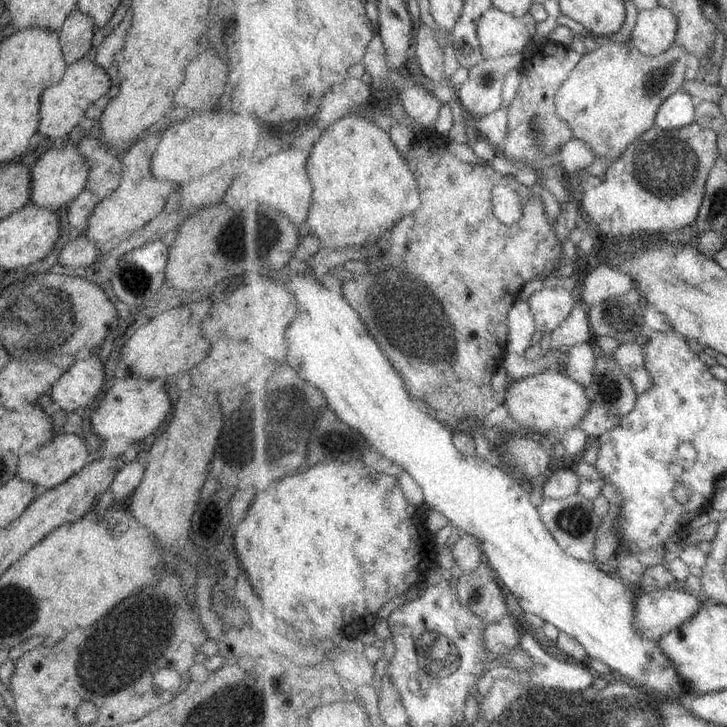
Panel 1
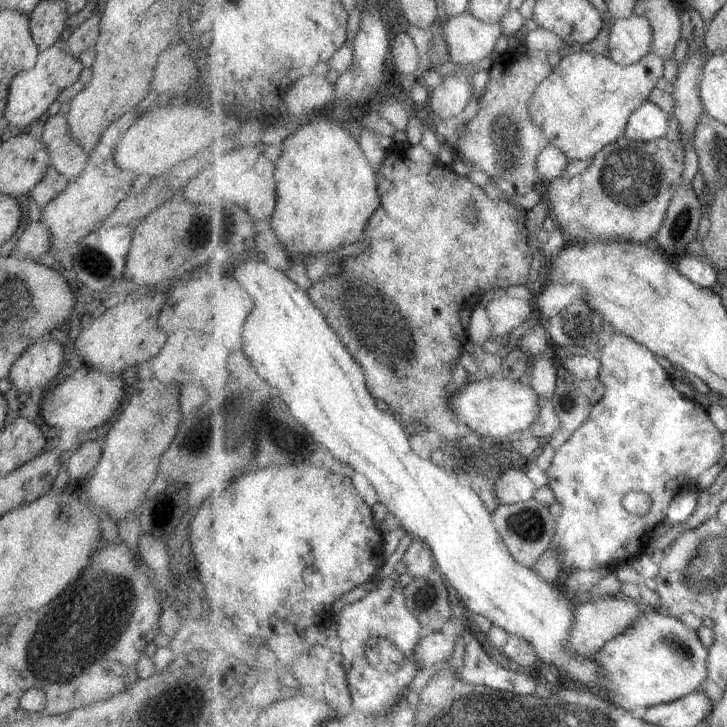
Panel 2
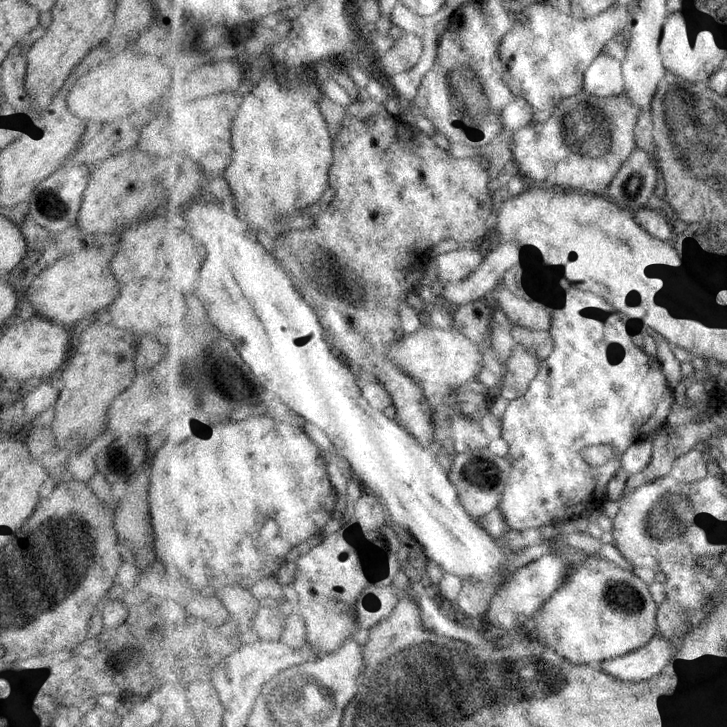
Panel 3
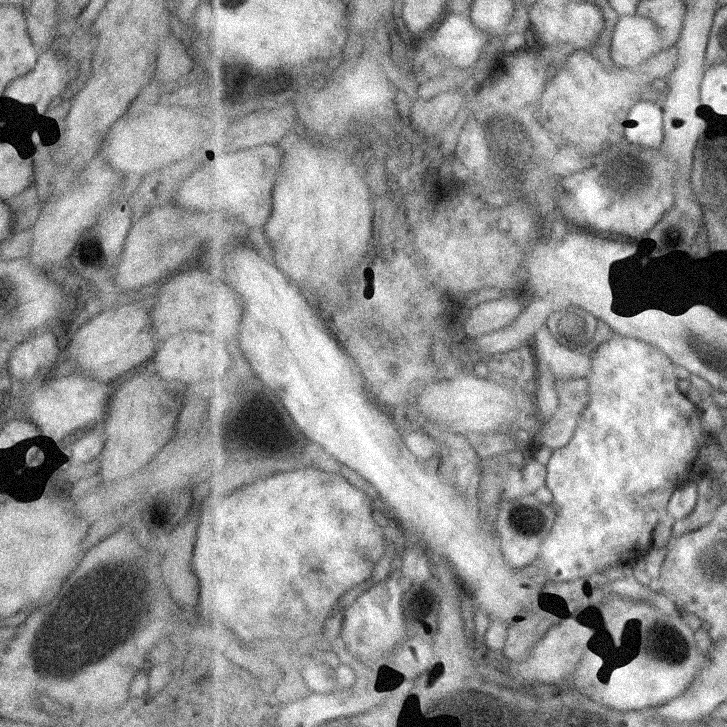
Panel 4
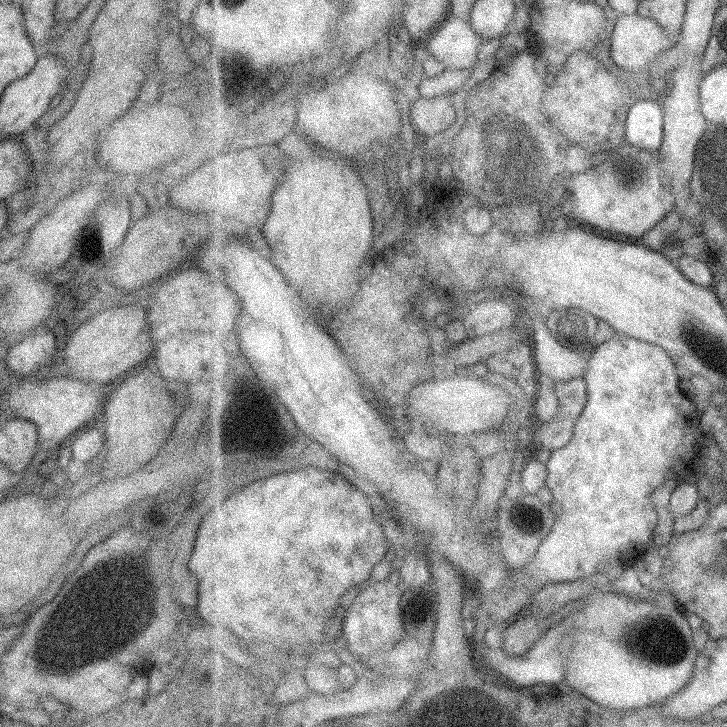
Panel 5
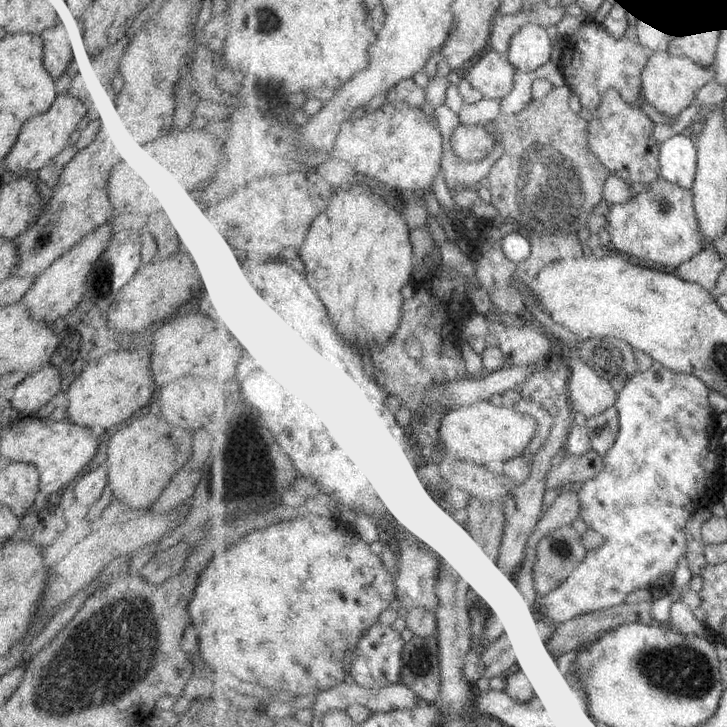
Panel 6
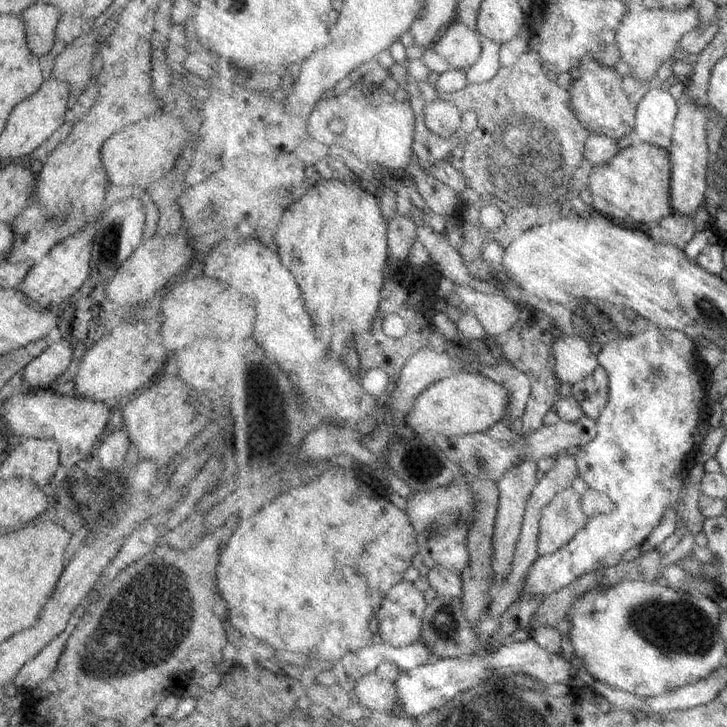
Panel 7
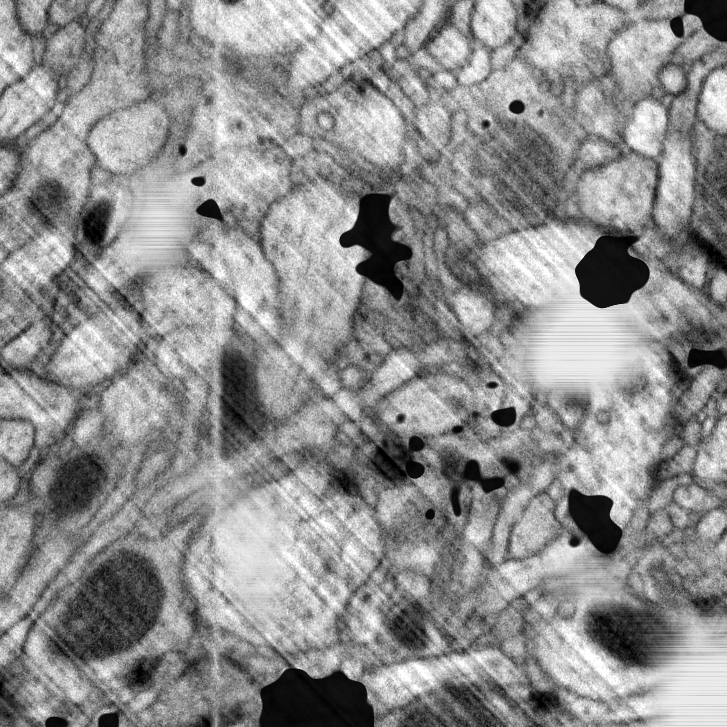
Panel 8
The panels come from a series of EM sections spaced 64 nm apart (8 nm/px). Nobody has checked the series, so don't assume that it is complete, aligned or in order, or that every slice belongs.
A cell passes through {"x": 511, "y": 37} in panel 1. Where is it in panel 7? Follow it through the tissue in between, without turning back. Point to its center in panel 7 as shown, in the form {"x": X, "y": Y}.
{"x": 463, "y": 47}

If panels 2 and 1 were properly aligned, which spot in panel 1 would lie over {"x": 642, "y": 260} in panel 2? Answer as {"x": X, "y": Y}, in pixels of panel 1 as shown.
{"x": 677, "y": 250}

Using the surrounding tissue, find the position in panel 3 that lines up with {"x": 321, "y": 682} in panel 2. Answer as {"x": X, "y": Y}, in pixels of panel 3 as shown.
{"x": 274, "y": 631}

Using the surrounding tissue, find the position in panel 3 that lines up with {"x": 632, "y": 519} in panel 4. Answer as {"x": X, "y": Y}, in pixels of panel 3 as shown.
{"x": 587, "y": 472}

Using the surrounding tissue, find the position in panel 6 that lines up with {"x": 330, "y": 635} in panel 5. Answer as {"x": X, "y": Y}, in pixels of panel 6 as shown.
{"x": 338, "y": 678}

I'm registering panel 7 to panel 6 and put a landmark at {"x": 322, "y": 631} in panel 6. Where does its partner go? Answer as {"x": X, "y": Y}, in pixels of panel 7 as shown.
{"x": 347, "y": 593}

